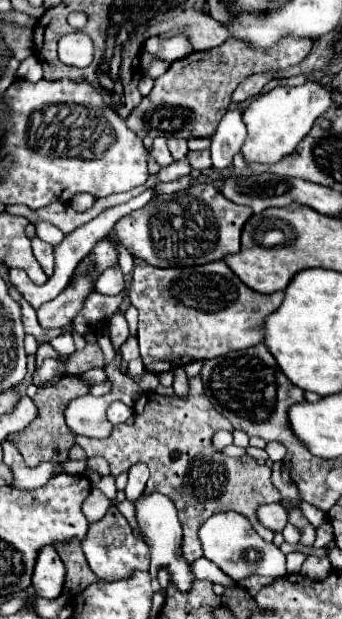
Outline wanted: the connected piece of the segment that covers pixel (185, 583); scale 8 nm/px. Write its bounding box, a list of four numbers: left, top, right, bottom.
[135,492,195,592]

